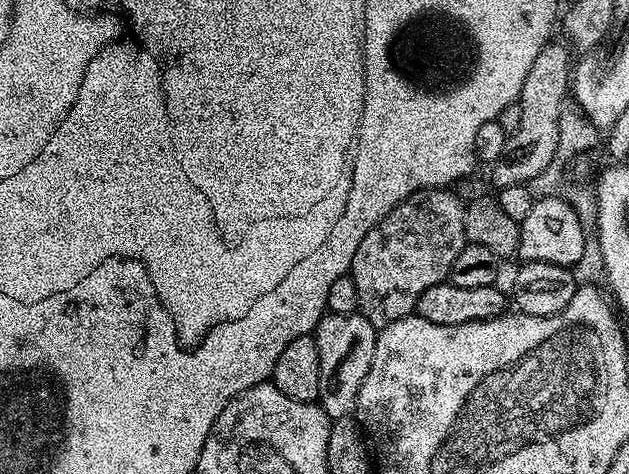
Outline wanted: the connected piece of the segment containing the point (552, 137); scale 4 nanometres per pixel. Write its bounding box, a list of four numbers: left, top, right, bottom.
[491,40,574,188]

